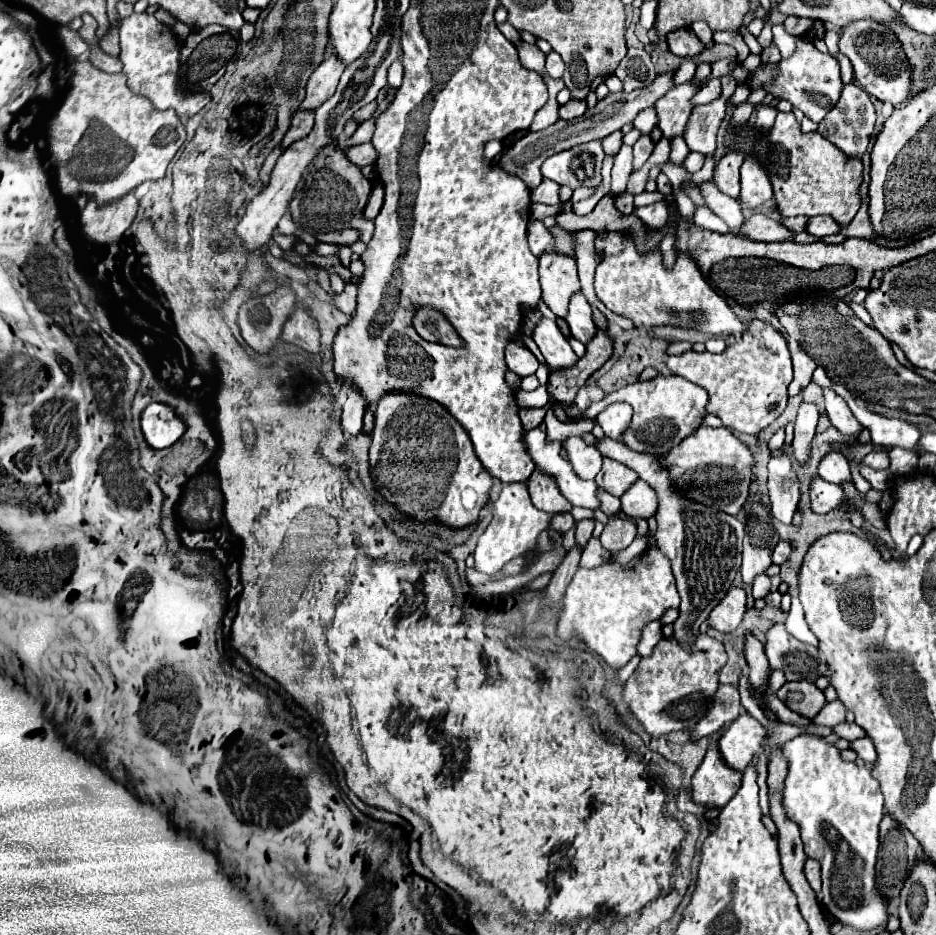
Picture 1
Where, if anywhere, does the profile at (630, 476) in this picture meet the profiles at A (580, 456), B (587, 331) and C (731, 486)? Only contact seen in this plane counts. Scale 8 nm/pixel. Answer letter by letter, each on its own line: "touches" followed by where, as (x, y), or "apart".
A: touches (600, 469)
B: apart
C: apart

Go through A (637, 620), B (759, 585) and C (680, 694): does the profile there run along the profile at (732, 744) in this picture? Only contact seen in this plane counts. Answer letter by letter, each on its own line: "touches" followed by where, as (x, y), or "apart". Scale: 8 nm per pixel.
A: apart
B: apart
C: apart

